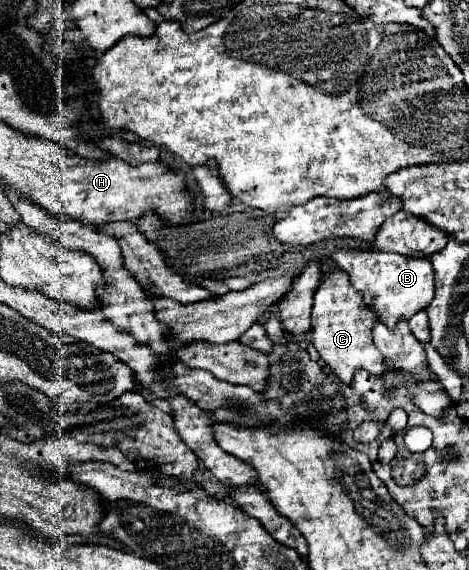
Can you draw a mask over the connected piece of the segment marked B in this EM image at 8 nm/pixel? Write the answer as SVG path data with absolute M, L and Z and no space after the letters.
M338 250L330 260L344 272L348 272L352 286L364 292L364 302L372 306L390 330L400 320L410 320L412 314L426 310L434 298L434 268L428 258L412 258L400 254L388 254L378 250Z

